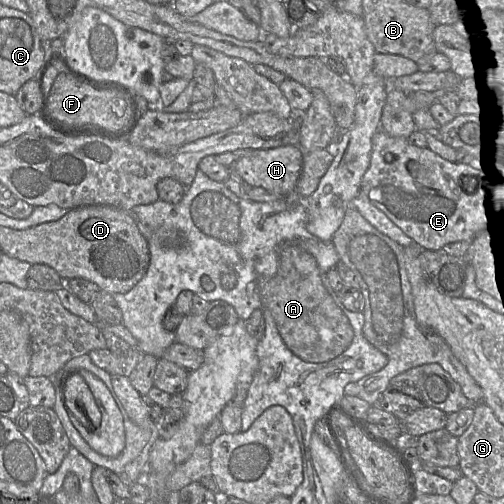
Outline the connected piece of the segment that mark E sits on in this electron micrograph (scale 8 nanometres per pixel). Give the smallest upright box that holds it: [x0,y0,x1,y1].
[361,129,495,250]

